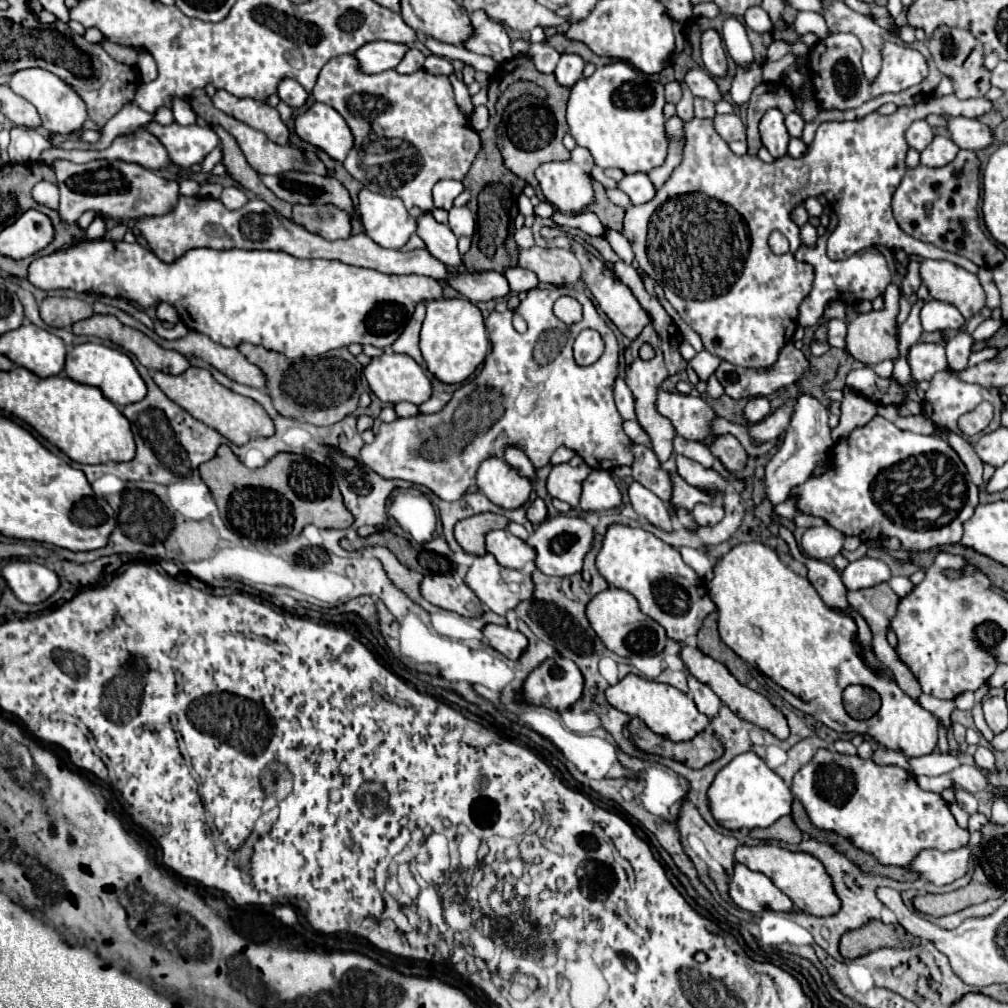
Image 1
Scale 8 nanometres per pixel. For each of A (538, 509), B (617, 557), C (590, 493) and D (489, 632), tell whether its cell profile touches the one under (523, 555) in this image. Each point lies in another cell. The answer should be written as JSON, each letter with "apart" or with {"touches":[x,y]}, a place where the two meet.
{"A":"apart","B":"apart","C":"apart","D":"apart"}

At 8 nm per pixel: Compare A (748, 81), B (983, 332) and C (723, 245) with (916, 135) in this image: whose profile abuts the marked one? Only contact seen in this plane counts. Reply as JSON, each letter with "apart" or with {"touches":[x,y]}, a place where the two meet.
{"A":"apart","B":"apart","C":{"touches":[908,127]}}

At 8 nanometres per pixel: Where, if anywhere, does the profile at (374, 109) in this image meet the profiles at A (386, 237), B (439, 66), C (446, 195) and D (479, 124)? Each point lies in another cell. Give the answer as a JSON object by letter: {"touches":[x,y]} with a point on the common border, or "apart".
{"A":{"touches":[388,195]},"B":{"touches":[435,74]},"C":{"touches":[439,181]},"D":{"touches":[472,126]}}

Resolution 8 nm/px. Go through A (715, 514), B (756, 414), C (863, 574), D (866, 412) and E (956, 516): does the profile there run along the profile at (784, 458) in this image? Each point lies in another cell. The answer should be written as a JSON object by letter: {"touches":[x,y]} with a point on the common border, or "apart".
{"A":"apart","B":"apart","C":"apart","D":{"touches":[830,436]},"E":{"touches":[801,483]}}

